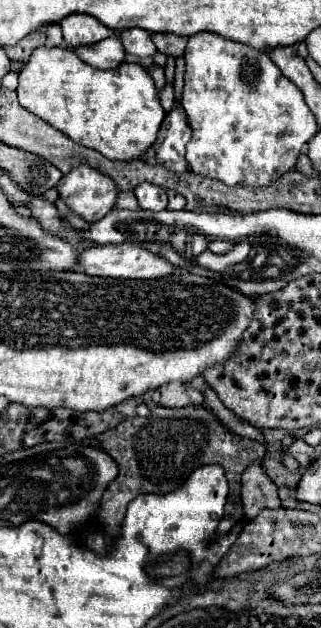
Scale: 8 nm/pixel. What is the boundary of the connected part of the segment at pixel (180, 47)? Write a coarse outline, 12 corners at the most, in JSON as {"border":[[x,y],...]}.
{"border":[[150,34],[158,52],[182,56],[188,38]]}

